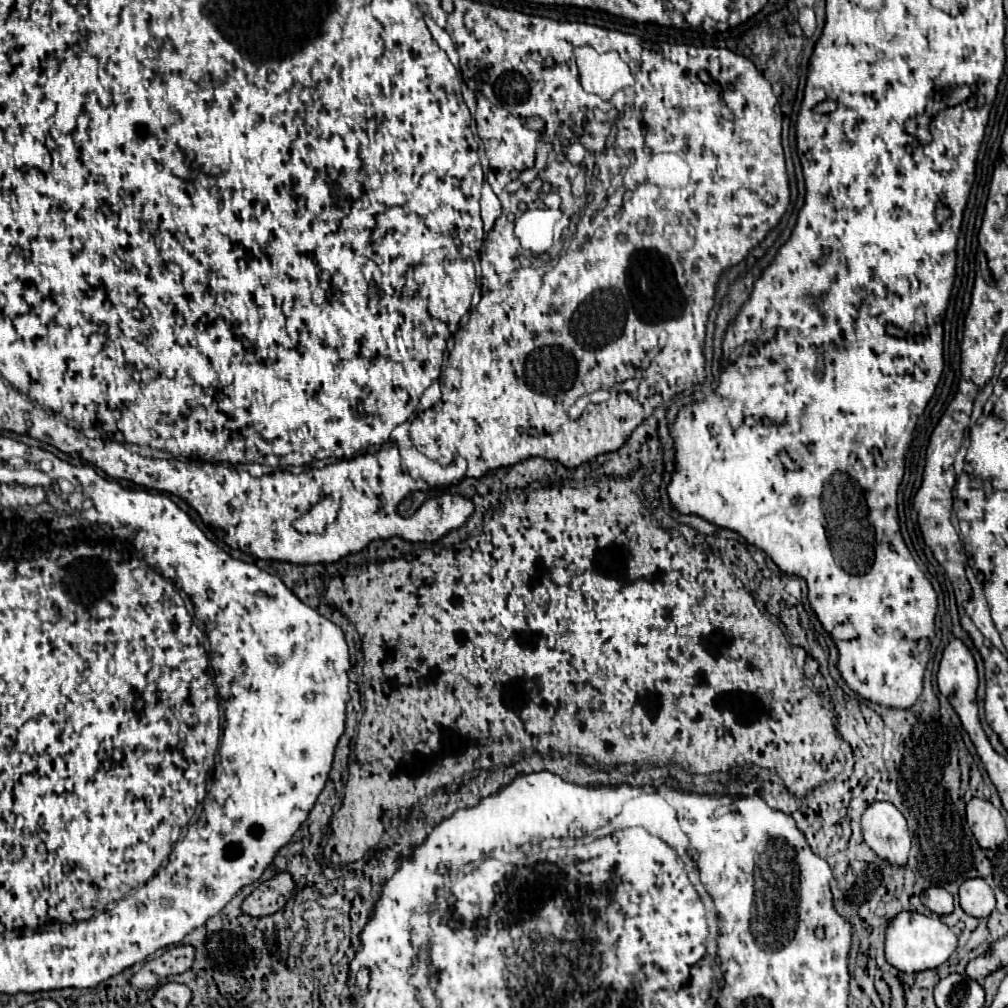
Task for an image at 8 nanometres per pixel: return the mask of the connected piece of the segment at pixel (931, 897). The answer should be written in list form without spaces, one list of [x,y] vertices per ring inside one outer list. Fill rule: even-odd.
[[[928,888],[922,892],[922,904],[932,912],[932,914],[938,914],[938,916],[944,916],[944,914],[950,914],[954,910],[954,898],[950,892],[946,892],[944,888]]]

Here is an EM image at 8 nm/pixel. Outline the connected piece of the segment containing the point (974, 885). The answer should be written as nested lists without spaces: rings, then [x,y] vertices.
[[[972,878],[960,886],[960,906],[974,918],[986,918],[996,906],[992,888],[982,878]]]

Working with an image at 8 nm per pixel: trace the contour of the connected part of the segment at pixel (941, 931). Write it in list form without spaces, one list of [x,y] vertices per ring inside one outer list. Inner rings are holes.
[[[916,912],[898,914],[894,922],[890,922],[886,930],[886,960],[898,968],[900,972],[920,972],[928,968],[938,968],[944,964],[956,948],[954,932],[938,918],[938,916],[924,916]]]

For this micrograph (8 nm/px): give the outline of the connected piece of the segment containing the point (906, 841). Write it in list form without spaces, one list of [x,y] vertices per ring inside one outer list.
[[[874,802],[862,814],[862,834],[864,842],[876,852],[876,856],[888,860],[892,866],[906,866],[908,852],[910,852],[910,832],[902,812],[890,802]]]

